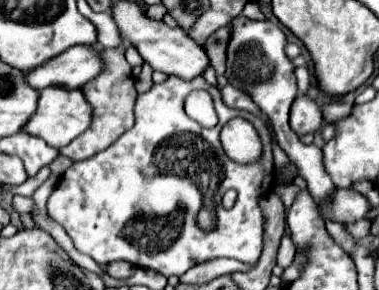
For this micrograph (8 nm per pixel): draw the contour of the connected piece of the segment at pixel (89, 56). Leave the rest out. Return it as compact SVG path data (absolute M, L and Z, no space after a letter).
M72 46L50 58L44 66L28 72L28 84L36 90L46 86L64 86L64 88L80 88L102 70L102 62L94 50L86 46Z

